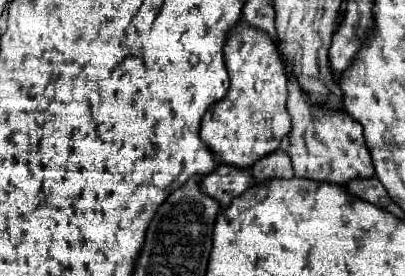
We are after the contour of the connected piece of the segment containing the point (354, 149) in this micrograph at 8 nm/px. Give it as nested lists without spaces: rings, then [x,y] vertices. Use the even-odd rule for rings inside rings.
[[[287,72],[289,76],[289,100],[287,112],[291,116],[293,128],[289,132],[289,156],[293,162],[295,176],[319,180],[319,182],[337,182],[347,184],[353,178],[369,178],[373,176],[373,160],[371,152],[363,138],[363,126],[355,122],[345,110],[327,110],[327,106],[315,106],[309,100],[309,94],[299,86],[297,76]]]

